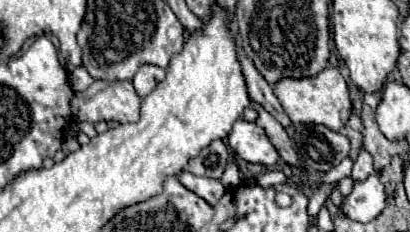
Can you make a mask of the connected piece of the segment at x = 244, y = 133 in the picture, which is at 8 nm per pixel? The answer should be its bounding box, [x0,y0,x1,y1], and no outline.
[229,119,279,165]

